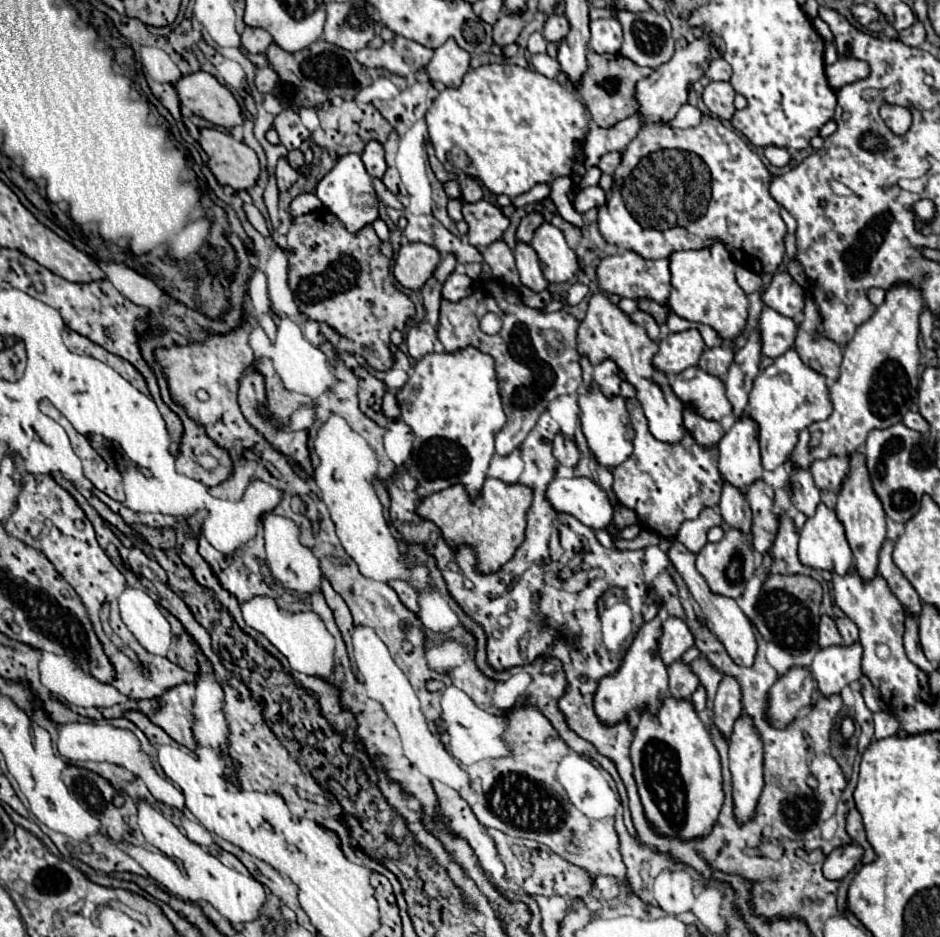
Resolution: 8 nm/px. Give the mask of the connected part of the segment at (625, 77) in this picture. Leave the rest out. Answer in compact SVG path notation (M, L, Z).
M588 52L588 72L582 76L582 84L578 88L580 100L586 104L592 120L602 126L610 128L616 122L632 116L638 112L638 100L634 96L636 92L636 82L650 76L650 68L638 66L632 60L624 58L622 54L596 54Z

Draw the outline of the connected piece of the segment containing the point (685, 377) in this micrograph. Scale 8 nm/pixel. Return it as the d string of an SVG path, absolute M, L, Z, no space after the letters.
M692 366L672 380L672 390L684 404L694 404L702 416L720 420L732 414L732 404L726 398L724 382L698 366Z

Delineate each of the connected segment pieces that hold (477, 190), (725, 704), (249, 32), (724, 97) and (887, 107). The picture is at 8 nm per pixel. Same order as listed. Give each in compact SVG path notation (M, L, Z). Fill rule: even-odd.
M466 176L466 178L460 180L460 188L462 188L462 198L466 202L478 202L478 200L482 200L482 188L480 188L478 180Z
M724 674L716 700L714 700L714 722L718 730L724 736L730 736L730 728L734 726L734 720L742 714L742 694L740 694L740 684L736 682L734 676Z
M246 26L246 30L242 32L242 46L250 54L262 54L262 52L266 52L266 48L270 44L272 44L272 36L266 30L262 30L262 28Z
M710 82L704 88L704 104L722 120L730 120L730 116L736 112L734 96L736 92L730 82Z
M882 104L880 108L880 116L882 120L886 122L886 126L896 134L896 136L902 136L908 132L910 128L910 122L912 122L912 116L910 116L910 110L908 108L902 108L902 106L894 106L894 104Z

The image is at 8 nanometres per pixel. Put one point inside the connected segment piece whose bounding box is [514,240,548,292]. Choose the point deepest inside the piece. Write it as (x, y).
(528, 264)

